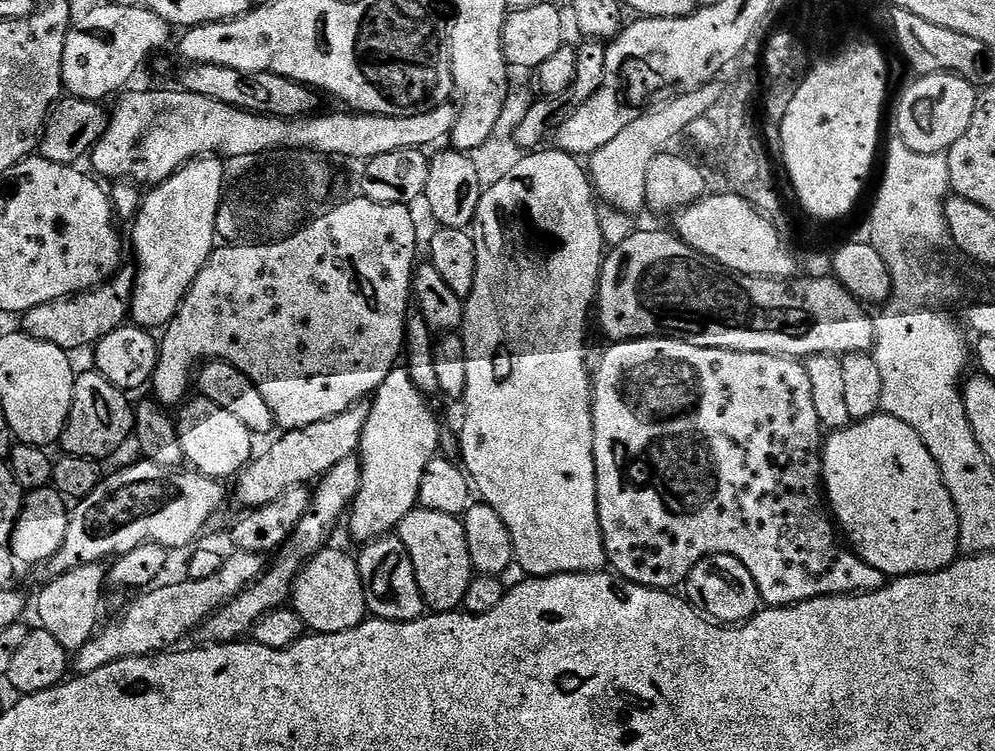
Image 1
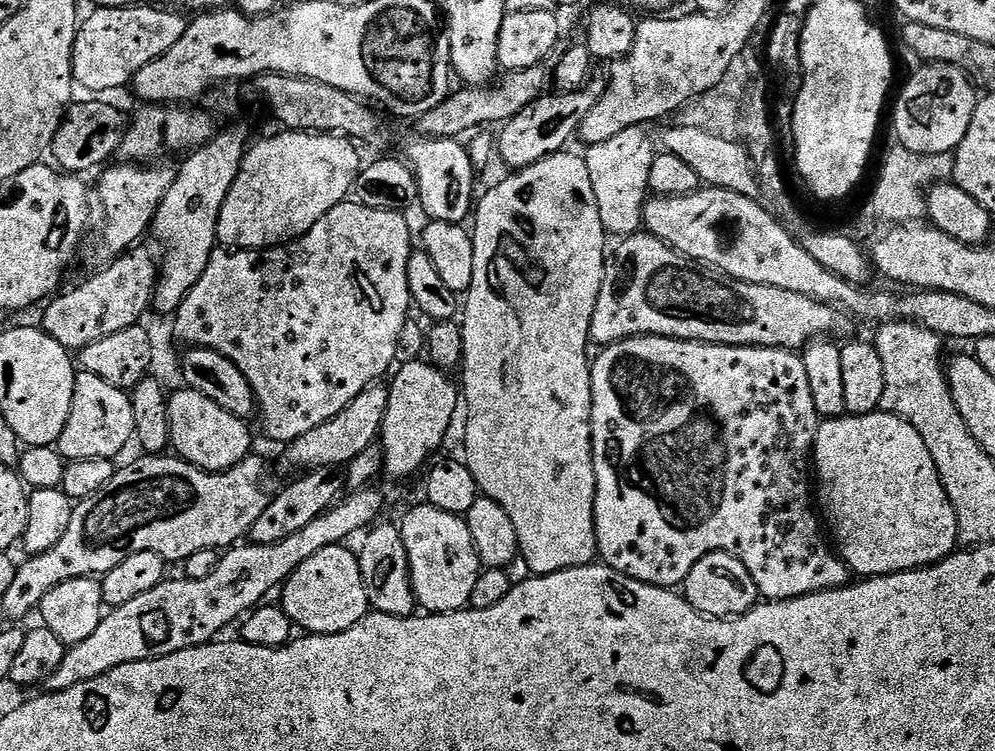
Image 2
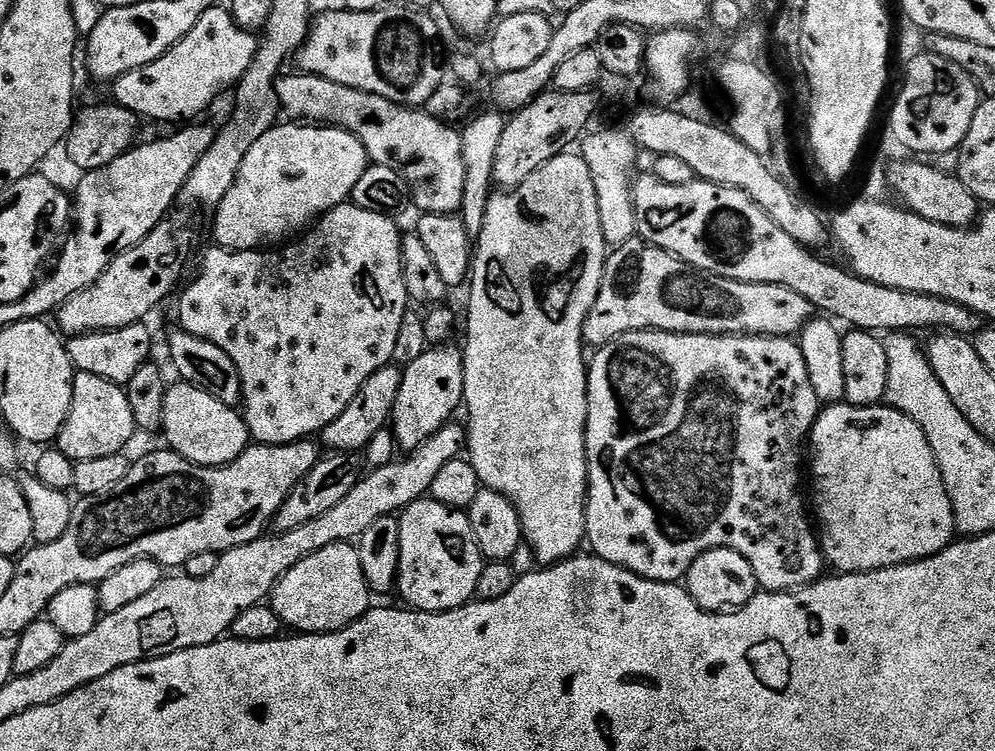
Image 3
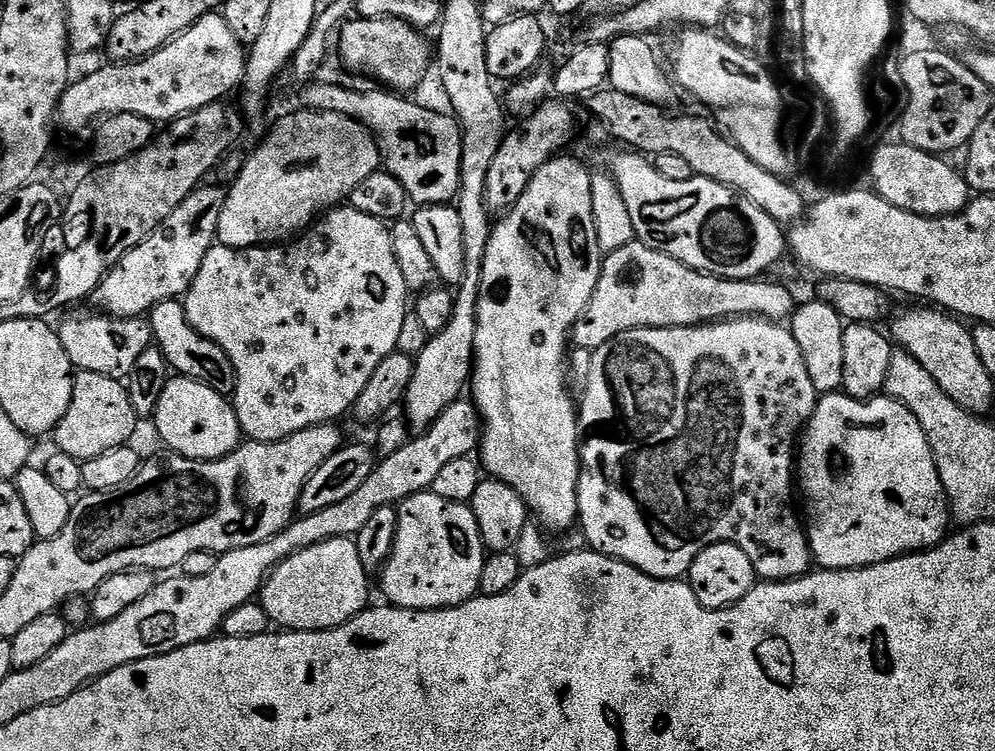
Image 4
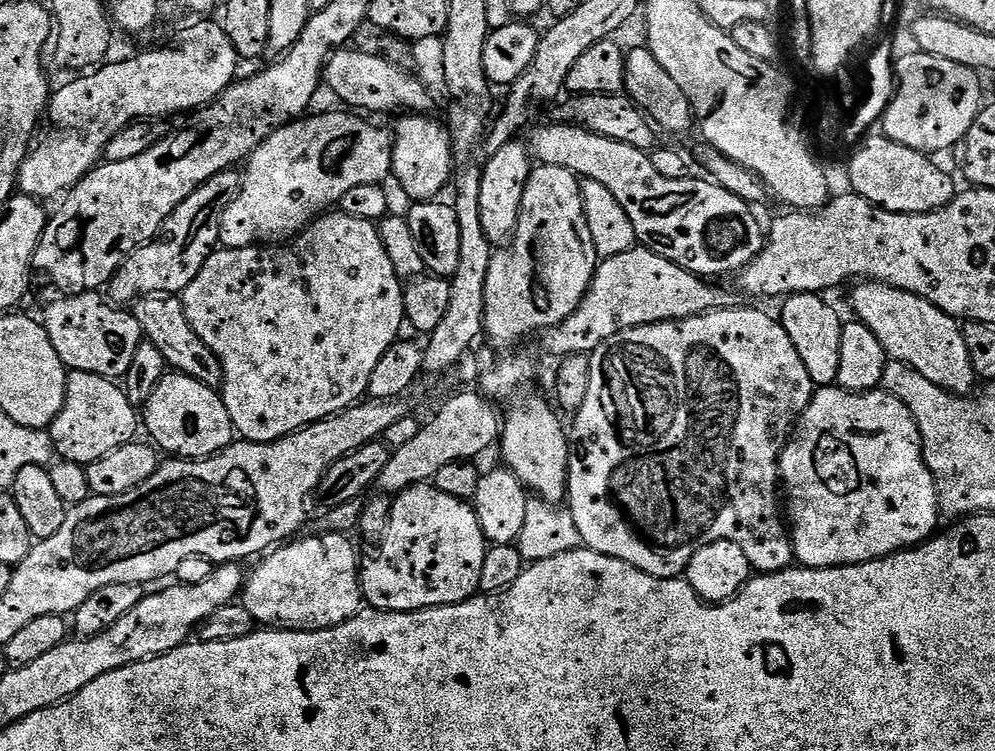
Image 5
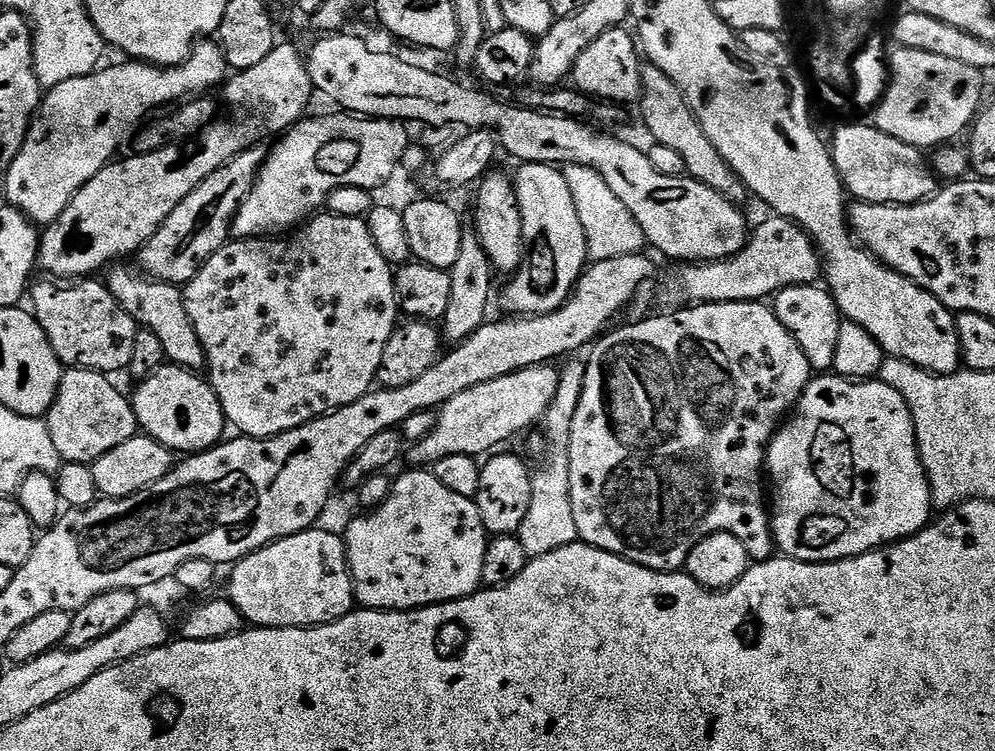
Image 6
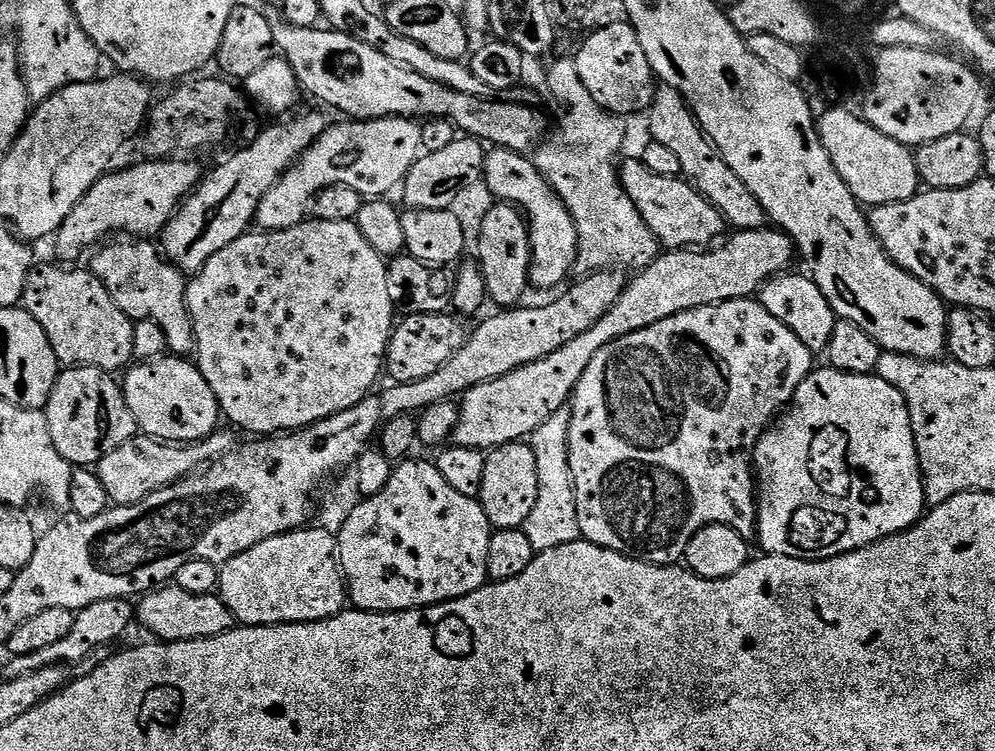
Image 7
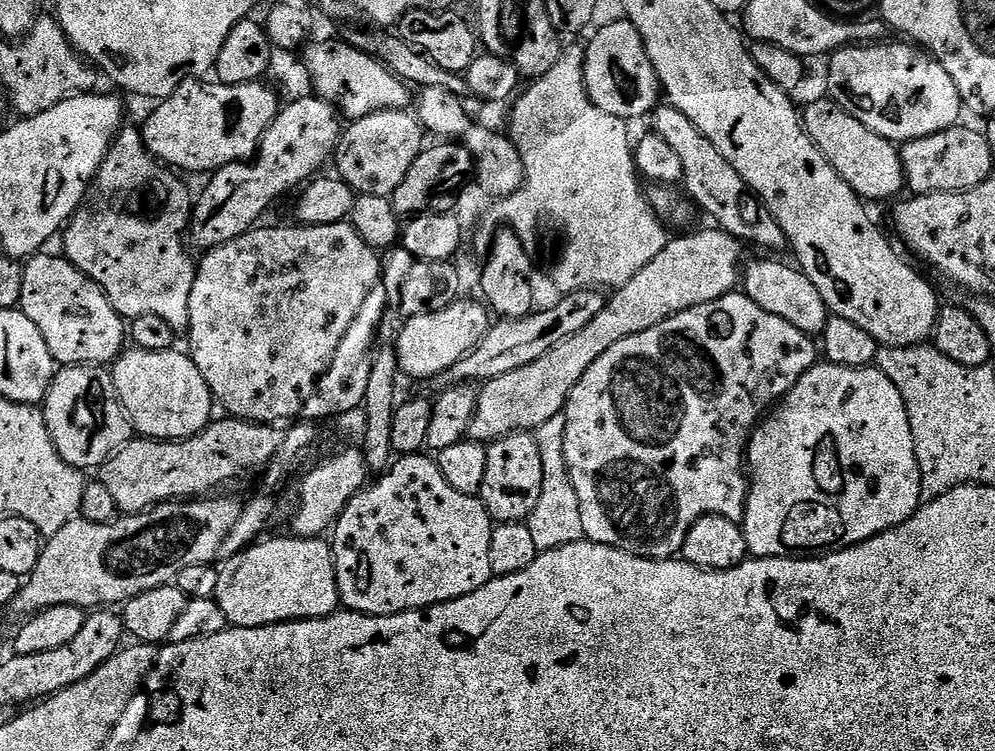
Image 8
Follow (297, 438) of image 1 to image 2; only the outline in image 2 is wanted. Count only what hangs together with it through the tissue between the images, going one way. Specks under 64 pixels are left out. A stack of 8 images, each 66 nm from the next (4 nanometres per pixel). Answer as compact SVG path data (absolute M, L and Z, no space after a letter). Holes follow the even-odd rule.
M383 383L371 384L342 414L338 414L330 422L322 422L322 426L314 426L310 434L302 434L302 438L292 441L283 449L284 456L292 468L311 470L314 468L334 468L347 466L352 463L362 450L373 447L377 443L380 427L386 418L386 402L388 401L388 388Z

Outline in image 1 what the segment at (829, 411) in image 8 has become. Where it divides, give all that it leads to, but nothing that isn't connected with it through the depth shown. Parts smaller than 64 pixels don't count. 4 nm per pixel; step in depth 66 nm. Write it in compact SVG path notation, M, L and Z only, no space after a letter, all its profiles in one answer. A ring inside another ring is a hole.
M877 414L868 420L857 420L844 428L841 432L832 432L823 441L822 455L824 457L824 475L822 477L822 491L826 497L826 503L842 533L843 539L847 541L853 552L862 558L874 570L878 570L885 578L895 578L897 576L926 576L941 572L943 568L948 568L956 563L960 552L960 519L956 513L956 504L952 501L950 490L944 484L942 470L938 470L938 462L934 462L934 454L926 450L926 442L918 438L906 422L898 422L898 418Z

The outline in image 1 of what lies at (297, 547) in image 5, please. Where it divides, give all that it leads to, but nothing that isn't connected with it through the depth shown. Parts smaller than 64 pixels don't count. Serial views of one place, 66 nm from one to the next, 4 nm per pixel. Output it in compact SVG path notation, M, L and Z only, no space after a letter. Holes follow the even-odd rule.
M335 546L312 557L296 578L290 604L313 633L325 636L357 628L369 615L357 557Z

